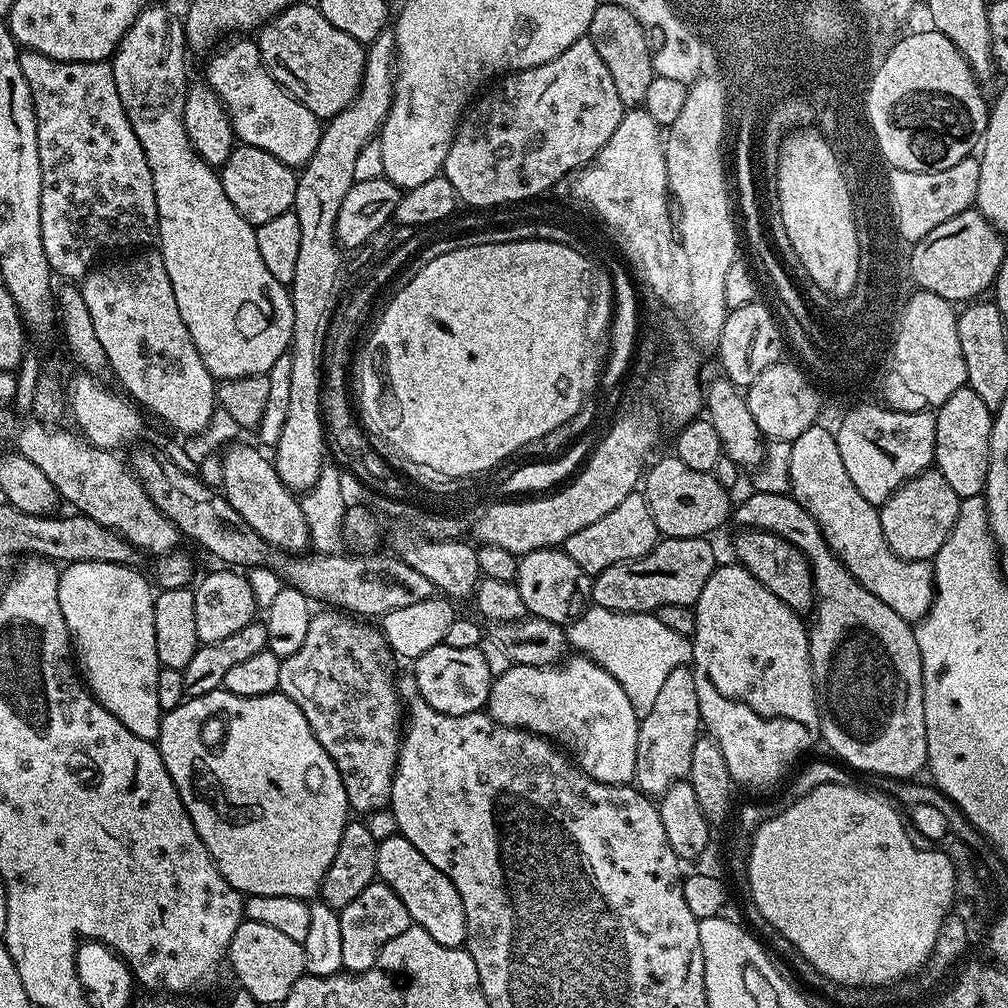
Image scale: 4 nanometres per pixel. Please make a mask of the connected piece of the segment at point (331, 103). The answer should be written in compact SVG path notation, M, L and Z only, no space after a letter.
M298 2L286 11L280 12L259 29L258 43L262 62L270 70L270 74L295 100L302 102L306 110L319 116L321 121L331 120L343 108L350 106L350 102L355 99L361 84L364 83L365 45L350 38L350 34L342 34L338 26L330 26L330 22L326 22L326 18L315 3Z

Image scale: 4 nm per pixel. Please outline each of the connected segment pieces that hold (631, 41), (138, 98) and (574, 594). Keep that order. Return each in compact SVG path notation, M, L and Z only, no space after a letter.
M614 2L597 3L594 18L588 27L587 39L594 42L594 50L598 50L598 58L606 62L606 70L610 70L610 78L614 78L618 98L622 98L626 106L643 105L646 90L654 75L652 70L653 49L650 47L649 33L640 24L638 17Z
M149 6L132 23L130 30L126 30L126 34L120 39L120 45L110 57L114 70L114 86L118 86L118 98L122 98L126 118L130 118L130 126L134 130L134 134L138 134L138 142L142 142L142 150L146 154L146 162L150 166L158 206L156 215L158 251L166 262L166 274L170 274L170 286L174 286L174 302L178 302L178 314L182 314L182 322L186 322L186 330L190 330L190 338L194 342L206 370L220 382L241 380L247 376L263 376L274 366L274 362L278 362L280 356L289 351L294 330L294 306L289 289L280 284L278 278L274 278L274 274L270 274L270 270L266 270L266 262L262 262L262 254L258 254L256 228L248 224L246 218L242 218L242 214L238 214L238 210L234 210L234 202L230 202L230 198L226 198L226 190L222 190L222 182L217 169L202 159L196 147L193 146L192 139L188 136L184 125L184 111L188 101L190 81L188 81L188 72L184 69L184 52L186 53L186 37L183 19L179 15L171 16L164 8Z
M559 547L528 552L519 557L519 562L514 583L522 594L528 616L546 618L546 622L567 626L587 610L592 598L593 577L586 575L582 566L578 566L578 562Z

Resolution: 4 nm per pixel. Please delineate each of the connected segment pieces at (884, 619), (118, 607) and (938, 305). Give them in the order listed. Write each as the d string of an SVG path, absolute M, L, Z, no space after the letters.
M753 491L752 496L745 498L741 504L737 503L734 508L734 520L744 524L745 529L759 530L761 532L773 532L775 536L781 536L786 542L790 542L795 548L802 552L808 560L808 565L812 567L814 577L814 617L816 621L810 624L808 633L808 649L810 650L810 662L812 663L812 677L816 683L816 703L820 705L820 735L823 743L828 743L828 748L833 752L837 761L843 762L849 769L857 768L860 772L873 772L879 778L889 780L908 780L916 778L921 771L925 771L928 762L928 747L926 746L926 718L924 717L924 679L922 678L922 654L918 650L916 641L916 629L907 620L903 620L882 598L874 598L870 590L866 590L851 576L844 568L837 556L830 550L818 522L810 518L810 514L801 504L796 501L788 492L782 494L766 494L765 492Z
M83 560L77 564L68 564L63 571L60 572L60 581L58 582L58 606L62 606L62 618L66 618L66 626L68 627L68 634L72 642L72 647L74 649L74 660L78 665L78 671L88 689L91 692L92 697L103 706L106 711L110 714L114 714L114 718L118 718L118 722L122 722L122 726L126 726L126 730L130 730L130 734L138 734L138 738L143 740L151 740L153 742L159 741L160 739L160 722L162 719L162 711L158 702L158 678L162 669L160 659L158 658L158 646L154 646L154 606L156 605L156 596L154 591L152 592L153 585L150 583L148 585L148 580L140 572L135 572L135 567L129 566L127 564L111 564L110 562L98 562L95 560Z
M923 290L913 291L899 316L890 344L899 353L896 360L904 380L920 395L928 397L930 406L944 404L954 390L965 387L968 382L966 358L962 358L962 346L958 342L957 315L953 301Z

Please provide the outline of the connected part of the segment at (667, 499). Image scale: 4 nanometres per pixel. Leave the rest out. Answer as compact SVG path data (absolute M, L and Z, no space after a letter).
M675 454L664 456L652 469L647 469L642 480L642 491L648 499L650 514L658 526L661 537L690 538L707 537L707 532L723 526L730 520L733 501L728 501L729 489L724 488L711 472L690 470L686 462L679 460Z

